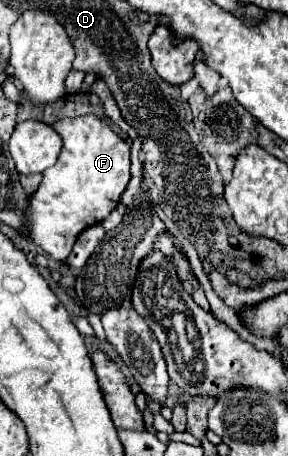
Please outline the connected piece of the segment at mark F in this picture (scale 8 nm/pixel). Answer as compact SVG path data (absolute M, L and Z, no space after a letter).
M94 114L78 118L60 118L52 124L52 128L56 128L56 132L62 136L64 146L58 156L58 162L52 168L44 170L44 178L36 194L32 194L30 198L30 204L26 208L24 230L28 238L34 244L38 244L50 258L64 262L72 252L72 246L80 236L80 232L84 232L94 224L100 224L120 204L120 196L130 180L130 146L118 134L114 134L106 122L98 120Z

